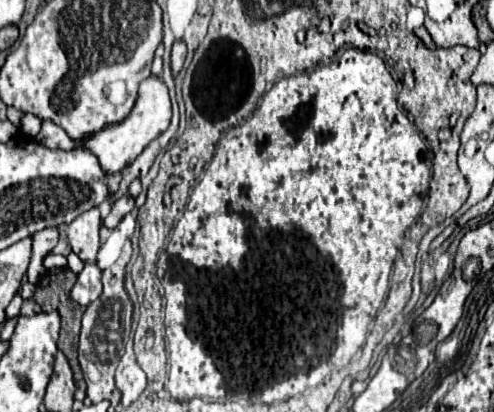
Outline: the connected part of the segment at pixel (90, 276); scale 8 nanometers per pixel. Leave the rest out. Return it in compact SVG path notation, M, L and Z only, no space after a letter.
M86 263L84 269L82 269L82 273L78 275L76 285L70 291L72 299L76 303L80 303L80 305L88 305L88 303L96 301L100 297L100 293L102 293L102 281L100 281L100 277L102 277L102 271L98 269L98 265Z

